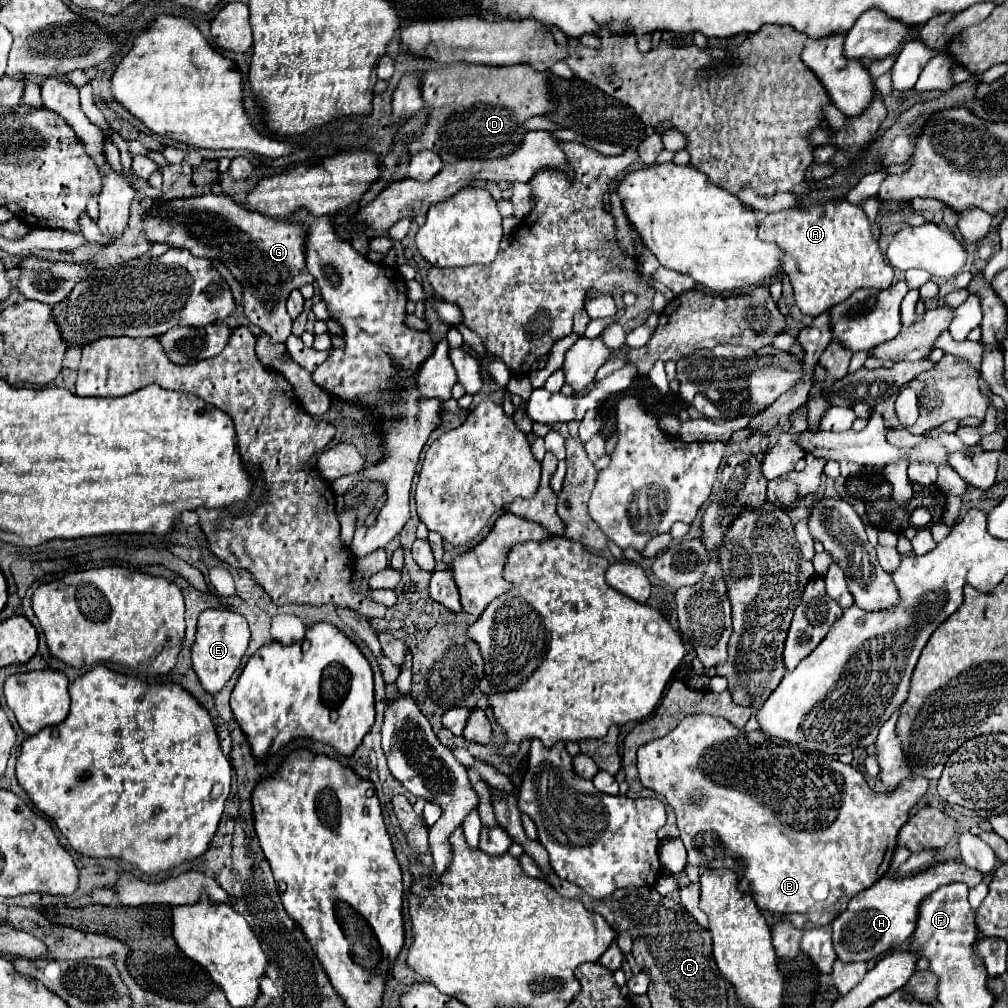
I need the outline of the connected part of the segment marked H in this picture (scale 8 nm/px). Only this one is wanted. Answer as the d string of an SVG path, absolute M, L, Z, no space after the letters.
M951 858L935 865L933 869L921 871L911 877L885 875L873 887L865 889L865 893L853 897L849 907L831 923L833 947L837 957L841 961L869 961L903 945L917 927L917 913L923 899L929 897L935 889L955 881L973 887L983 881L983 873L967 867L961 859Z

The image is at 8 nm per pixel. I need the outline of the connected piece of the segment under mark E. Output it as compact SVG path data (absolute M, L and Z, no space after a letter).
M205 609L199 615L193 643L193 669L207 693L219 693L241 663L249 645L249 625L243 615L229 609Z

